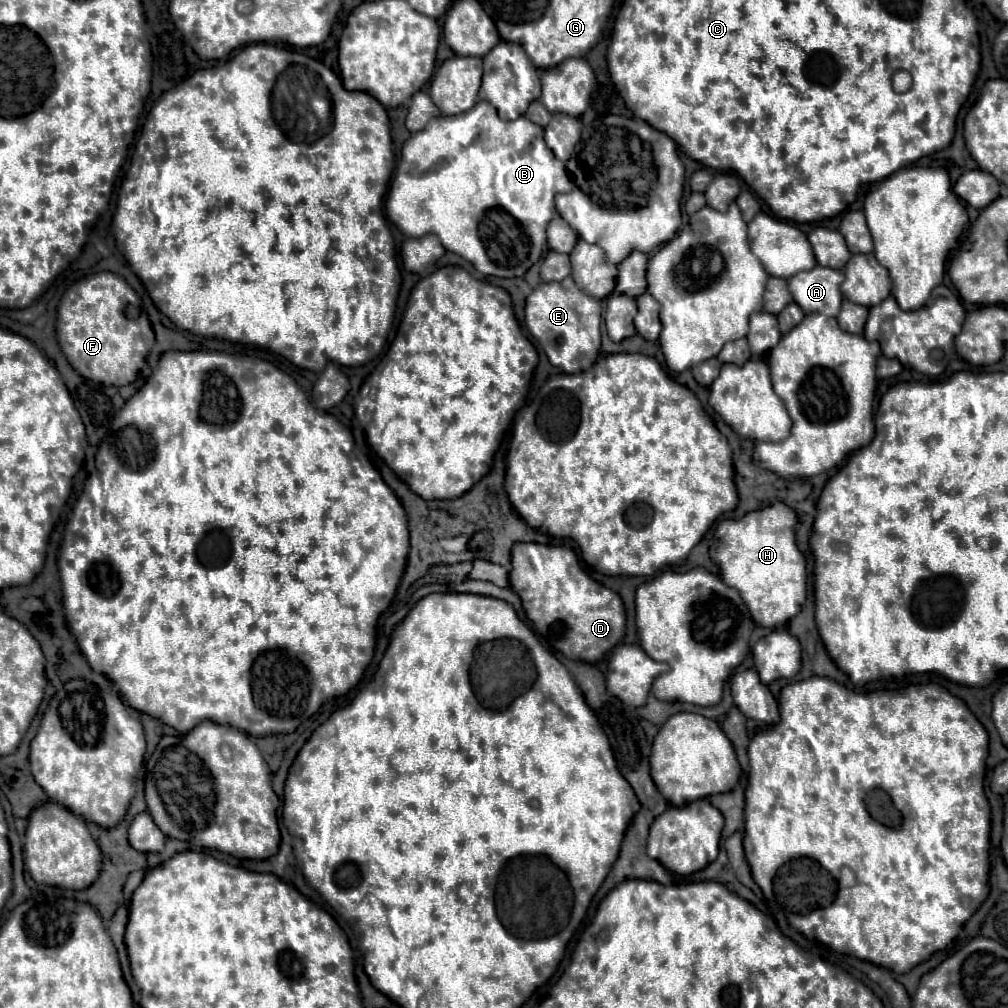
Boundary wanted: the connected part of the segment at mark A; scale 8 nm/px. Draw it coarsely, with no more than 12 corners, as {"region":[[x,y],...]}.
{"region":[[831,267],[789,279],[793,301],[805,313],[837,317],[843,273]]}

